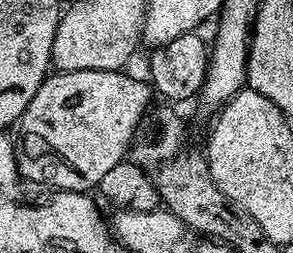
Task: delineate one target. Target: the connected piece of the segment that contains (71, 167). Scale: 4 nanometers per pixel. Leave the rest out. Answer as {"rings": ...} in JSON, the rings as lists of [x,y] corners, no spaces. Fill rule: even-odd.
{"rings":[[[128,71],[53,72],[30,99],[30,107],[20,117],[20,141],[16,145],[16,166],[20,174],[47,189],[88,193],[100,180],[129,156],[130,146],[153,104],[154,90],[147,80],[139,81]]]}

